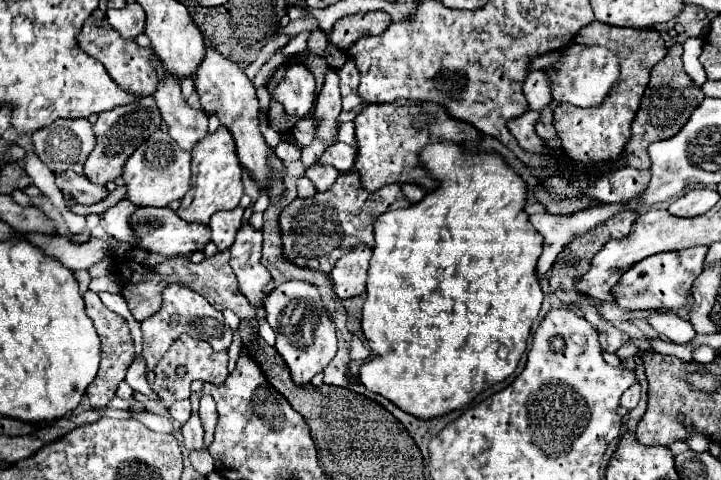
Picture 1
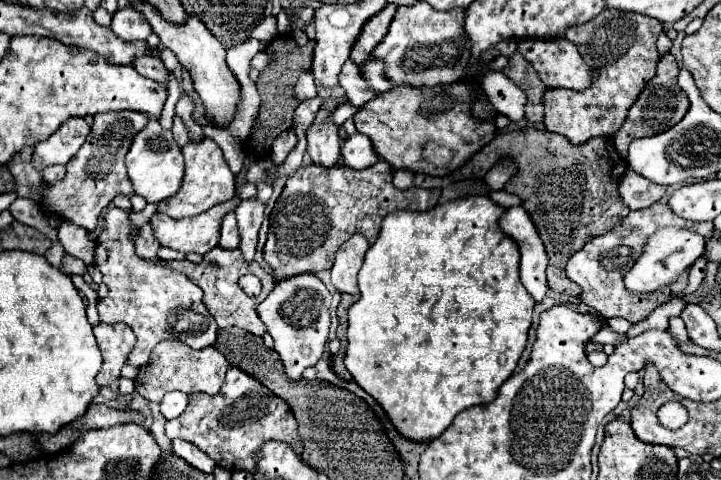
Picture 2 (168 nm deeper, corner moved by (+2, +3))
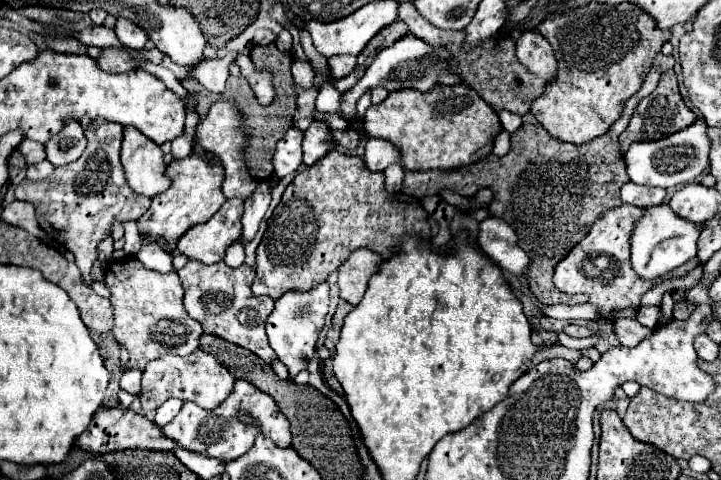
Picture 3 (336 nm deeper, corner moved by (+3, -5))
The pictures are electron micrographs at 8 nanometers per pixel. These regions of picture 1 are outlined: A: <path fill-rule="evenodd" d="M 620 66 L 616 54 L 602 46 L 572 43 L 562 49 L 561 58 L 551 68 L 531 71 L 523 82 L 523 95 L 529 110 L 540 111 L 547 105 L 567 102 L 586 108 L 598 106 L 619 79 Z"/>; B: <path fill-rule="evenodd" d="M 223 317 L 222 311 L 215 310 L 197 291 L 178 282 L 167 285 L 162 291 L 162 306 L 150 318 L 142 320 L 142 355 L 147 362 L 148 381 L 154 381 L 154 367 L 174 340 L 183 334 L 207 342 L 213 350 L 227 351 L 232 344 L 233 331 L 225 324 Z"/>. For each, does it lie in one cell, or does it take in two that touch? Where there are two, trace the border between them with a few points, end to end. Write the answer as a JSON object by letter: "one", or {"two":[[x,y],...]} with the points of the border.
{"A":{"two":[[544,70],[547,76],[549,92],[554,103]]},"B":"one"}

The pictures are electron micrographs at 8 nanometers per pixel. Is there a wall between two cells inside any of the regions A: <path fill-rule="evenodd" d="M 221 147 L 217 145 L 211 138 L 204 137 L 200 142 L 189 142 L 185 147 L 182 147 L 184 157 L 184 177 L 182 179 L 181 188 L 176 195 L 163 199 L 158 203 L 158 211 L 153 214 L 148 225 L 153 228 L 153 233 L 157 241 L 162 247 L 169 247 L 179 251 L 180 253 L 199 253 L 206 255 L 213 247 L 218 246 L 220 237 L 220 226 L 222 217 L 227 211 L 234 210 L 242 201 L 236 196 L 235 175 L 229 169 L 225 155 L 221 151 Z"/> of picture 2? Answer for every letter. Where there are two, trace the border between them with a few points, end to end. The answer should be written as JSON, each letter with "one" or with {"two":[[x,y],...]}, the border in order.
{"A":{"two":[[235,196],[189,217],[174,218],[163,212],[157,212]]}}

